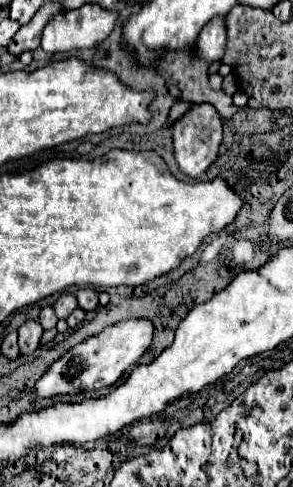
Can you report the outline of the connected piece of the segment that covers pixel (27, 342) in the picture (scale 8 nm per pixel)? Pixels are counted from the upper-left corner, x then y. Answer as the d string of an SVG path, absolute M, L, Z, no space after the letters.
M25 321L19 327L19 349L21 353L33 353L39 347L43 335L43 327L39 325L39 321Z

